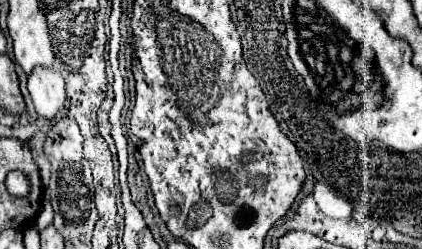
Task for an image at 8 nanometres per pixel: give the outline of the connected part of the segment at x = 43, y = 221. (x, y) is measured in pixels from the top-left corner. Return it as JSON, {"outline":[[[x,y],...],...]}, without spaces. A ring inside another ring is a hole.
{"outline":[[[44,197],[44,201],[42,201],[42,215],[38,215],[38,219],[36,219],[36,229],[42,231],[42,229],[46,229],[50,223],[52,223],[52,207],[50,207],[48,197]]]}

